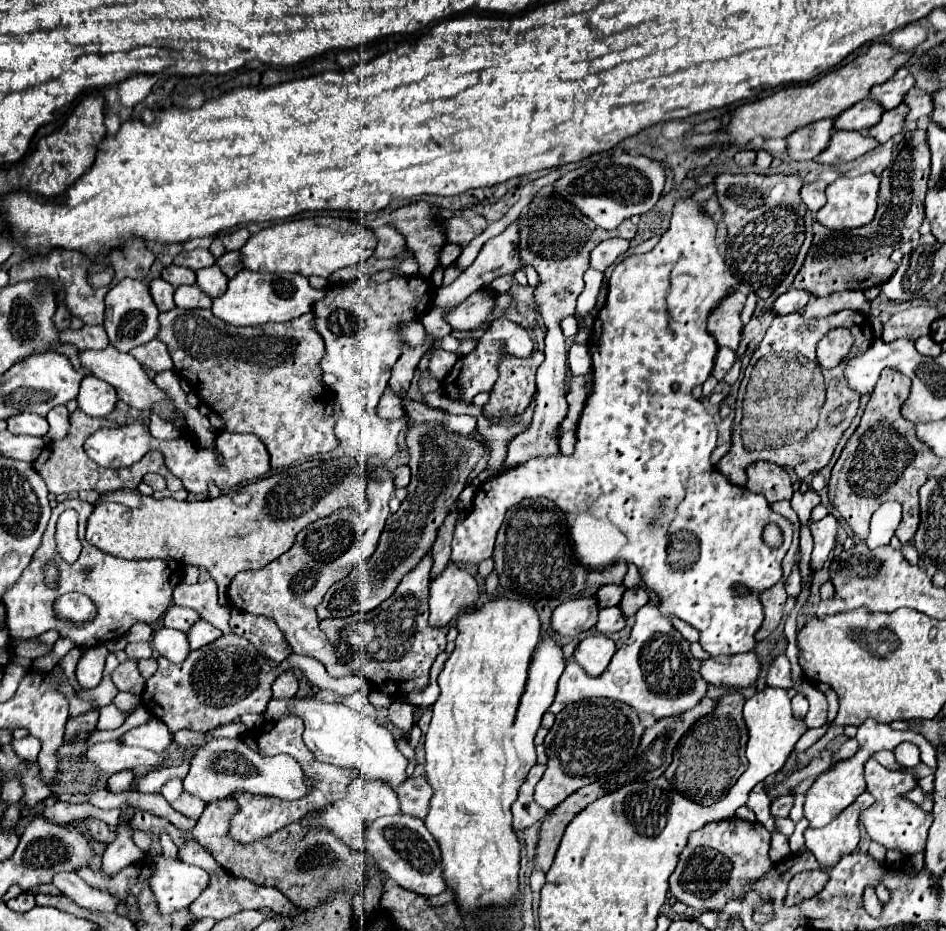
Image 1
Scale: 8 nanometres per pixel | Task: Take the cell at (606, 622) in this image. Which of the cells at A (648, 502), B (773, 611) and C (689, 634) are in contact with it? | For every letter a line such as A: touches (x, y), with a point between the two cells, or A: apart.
A: apart
B: apart
C: apart

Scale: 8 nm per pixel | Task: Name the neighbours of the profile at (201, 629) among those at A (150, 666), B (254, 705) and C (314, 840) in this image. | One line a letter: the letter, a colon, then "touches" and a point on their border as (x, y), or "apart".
A: apart
B: touches (207, 645)
C: apart

